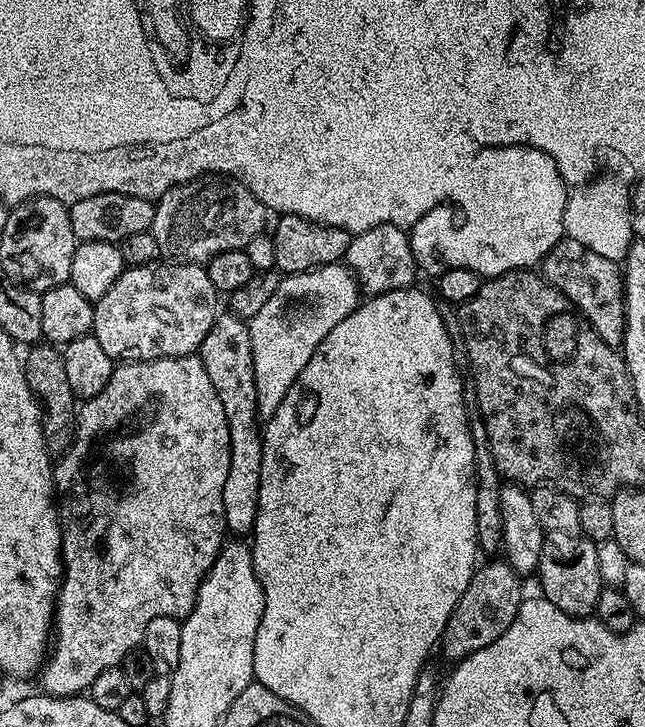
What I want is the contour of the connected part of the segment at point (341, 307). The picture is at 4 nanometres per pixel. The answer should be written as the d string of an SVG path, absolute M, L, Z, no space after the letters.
M340 262L311 268L309 272L293 272L281 279L274 294L270 294L270 302L266 302L266 306L262 306L262 310L258 310L258 314L254 314L254 318L247 321L254 358L256 408L261 417L272 417L278 406L282 406L282 398L286 398L290 386L294 386L298 374L304 369L306 362L310 362L314 350L318 350L326 334L330 334L330 330L334 330L334 326L338 326L338 322L342 322L342 318L349 316L361 303L360 281L356 279L351 268Z

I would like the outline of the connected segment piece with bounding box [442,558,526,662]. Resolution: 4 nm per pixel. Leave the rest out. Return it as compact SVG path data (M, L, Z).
M492 558L489 564L481 563L472 574L470 586L458 598L454 610L444 627L442 649L444 656L451 662L465 660L470 654L490 646L494 638L502 638L509 626L516 621L521 600L526 592L520 589L522 577L503 559Z

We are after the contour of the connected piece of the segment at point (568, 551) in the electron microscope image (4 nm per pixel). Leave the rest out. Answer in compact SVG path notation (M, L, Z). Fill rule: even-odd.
M547 533L542 542L542 558L538 569L543 599L554 602L558 610L571 616L591 617L596 611L596 603L602 589L598 574L597 541L589 540L581 534Z

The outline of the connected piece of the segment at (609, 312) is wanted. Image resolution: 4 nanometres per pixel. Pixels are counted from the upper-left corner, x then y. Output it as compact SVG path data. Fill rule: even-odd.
M569 238L558 241L542 261L542 275L566 294L581 316L592 325L602 342L619 349L624 342L624 274L619 263L592 253L590 248Z

